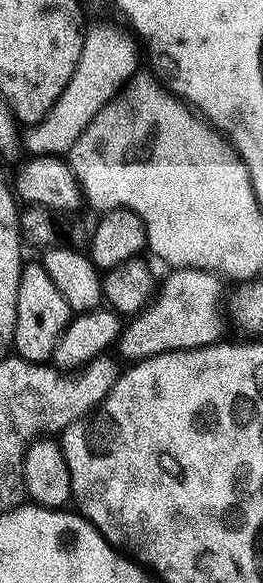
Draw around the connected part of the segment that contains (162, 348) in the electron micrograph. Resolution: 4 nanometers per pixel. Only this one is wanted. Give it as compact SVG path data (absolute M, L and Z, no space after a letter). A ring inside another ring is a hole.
M163 289L153 300L122 328L116 342L118 354L127 361L138 361L155 354L211 345L221 338L223 319L219 289ZM124 356L124 357L123 357Z

